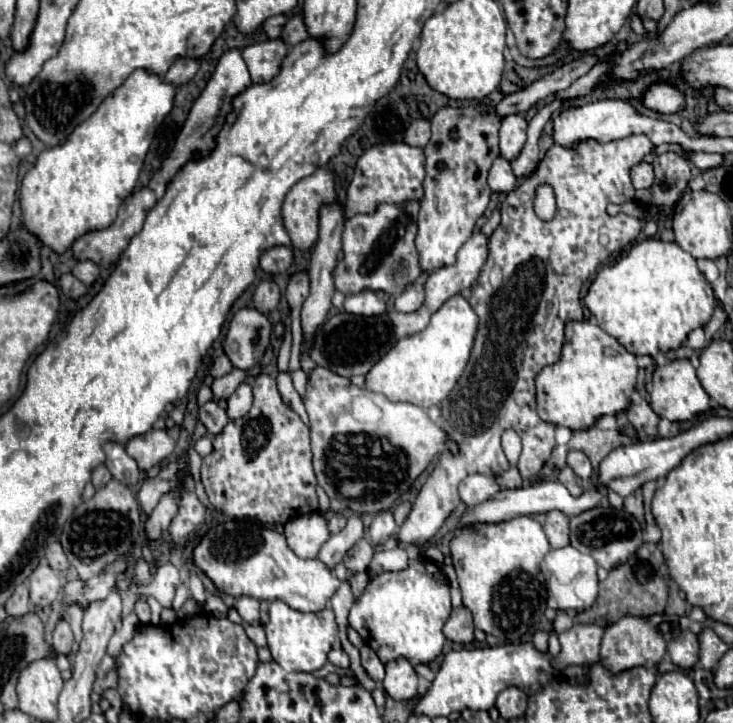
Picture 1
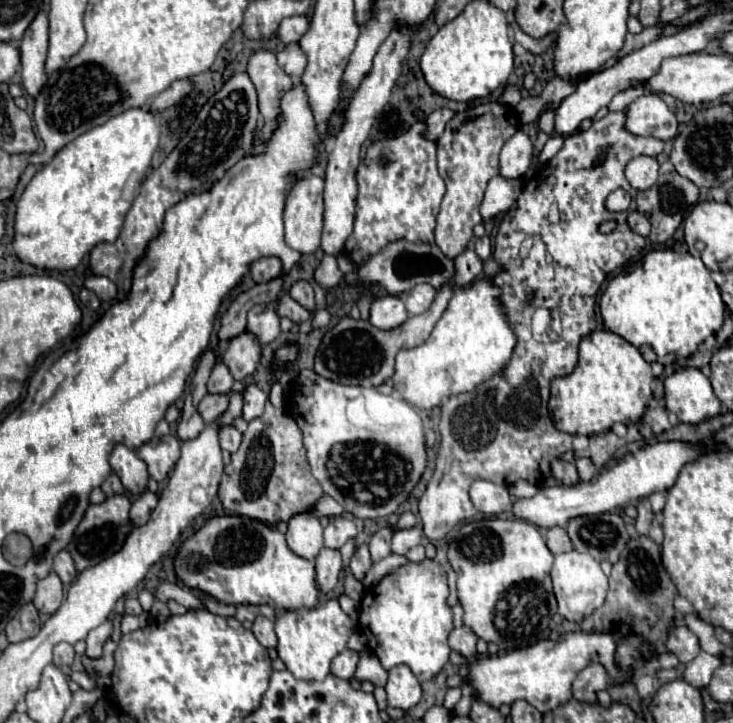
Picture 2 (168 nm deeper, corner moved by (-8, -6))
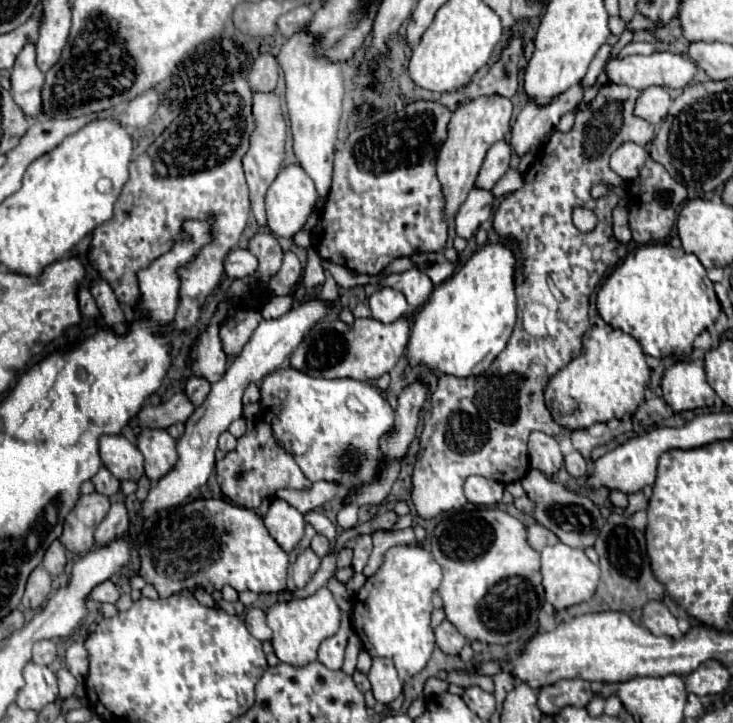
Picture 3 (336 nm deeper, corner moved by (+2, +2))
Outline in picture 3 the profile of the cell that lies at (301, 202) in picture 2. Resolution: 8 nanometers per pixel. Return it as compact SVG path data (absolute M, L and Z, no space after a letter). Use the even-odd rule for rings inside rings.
M299 164L285 166L279 172L277 180L271 184L265 196L265 204L267 204L267 226L271 228L271 232L281 238L293 238L299 230L303 230L309 214L317 206L317 190L313 180L307 176L307 172Z

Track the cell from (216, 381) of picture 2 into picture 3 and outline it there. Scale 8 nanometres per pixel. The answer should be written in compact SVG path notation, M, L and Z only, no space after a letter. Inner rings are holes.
M189 376L187 386L185 386L185 394L193 400L195 406L203 404L205 396L209 394L209 390L211 390L211 382L209 380L205 380L201 376Z

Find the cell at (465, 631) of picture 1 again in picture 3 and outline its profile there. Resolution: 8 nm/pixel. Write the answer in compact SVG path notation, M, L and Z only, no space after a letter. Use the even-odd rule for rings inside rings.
M443 620L437 628L435 628L435 638L437 638L437 646L445 652L445 654L459 654L461 648L465 646L465 636L459 634L459 630L449 622Z

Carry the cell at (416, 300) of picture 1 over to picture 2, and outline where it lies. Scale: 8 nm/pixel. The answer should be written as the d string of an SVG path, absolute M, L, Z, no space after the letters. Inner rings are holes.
M417 284L415 288L411 288L411 292L405 294L405 304L409 314L423 314L435 300L435 294L437 290L431 288L431 284Z

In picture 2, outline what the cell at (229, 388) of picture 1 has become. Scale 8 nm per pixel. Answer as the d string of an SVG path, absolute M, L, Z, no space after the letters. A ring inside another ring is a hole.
M207 394L207 396L199 402L197 412L201 414L201 418L203 418L205 424L211 424L211 422L227 408L227 402L229 402L227 396L221 396L221 394Z

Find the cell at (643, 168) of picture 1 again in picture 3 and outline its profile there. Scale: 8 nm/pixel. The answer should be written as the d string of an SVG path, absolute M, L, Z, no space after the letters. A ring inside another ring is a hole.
M625 142L613 152L611 168L623 180L635 180L639 176L639 170L643 168L645 160L647 160L647 150L643 146L633 144L633 142Z

